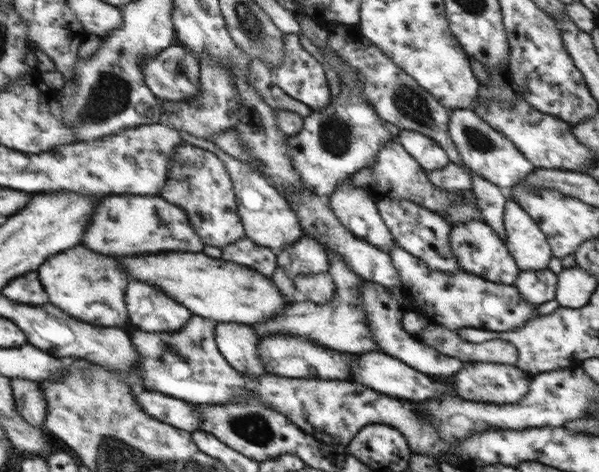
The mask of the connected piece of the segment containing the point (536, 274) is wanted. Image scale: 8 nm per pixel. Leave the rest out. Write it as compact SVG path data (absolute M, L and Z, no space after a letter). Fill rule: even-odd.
M548 269L522 271L514 285L522 293L524 299L530 301L531 304L539 305L554 300L556 280L559 280L559 276Z

